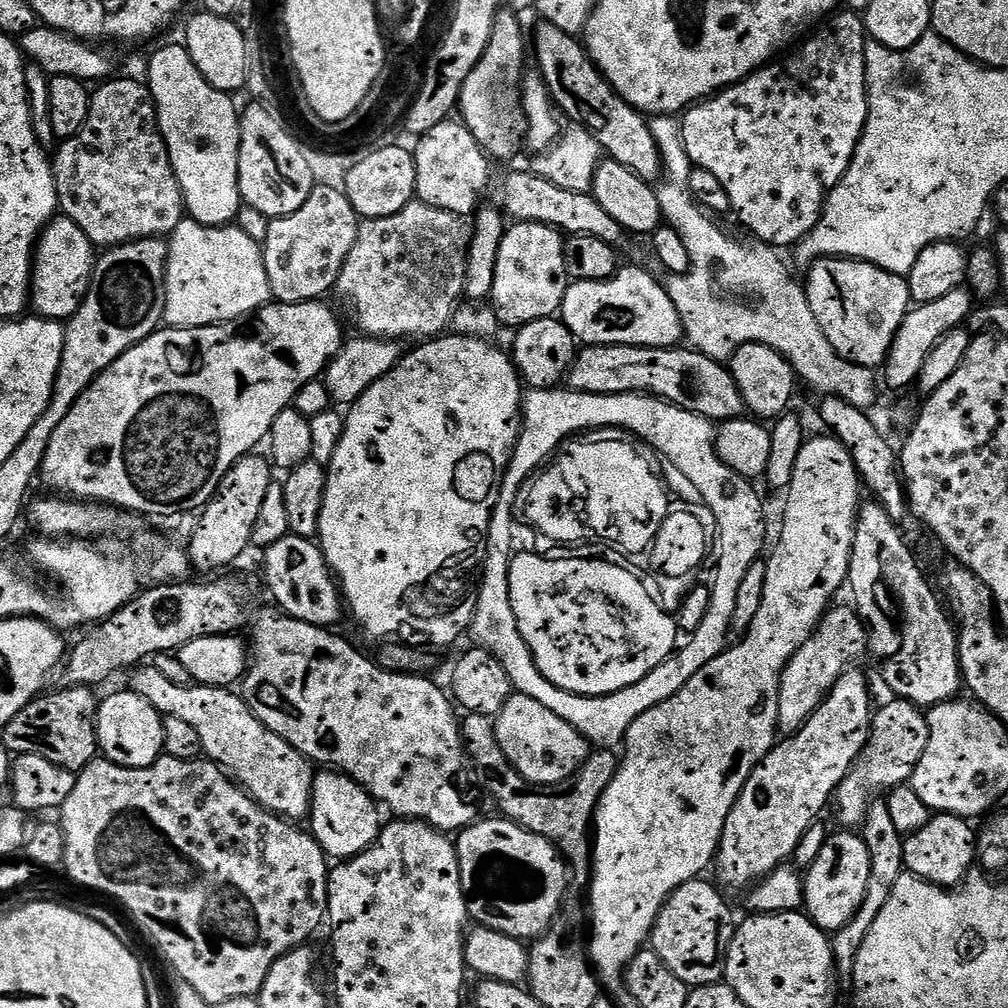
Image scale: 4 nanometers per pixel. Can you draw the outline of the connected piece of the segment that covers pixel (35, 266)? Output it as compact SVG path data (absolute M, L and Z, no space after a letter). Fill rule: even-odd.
M57 215L46 225L36 243L36 254L32 261L31 307L46 320L71 320L88 293L92 266L97 259L90 238L82 234L80 227L70 217Z

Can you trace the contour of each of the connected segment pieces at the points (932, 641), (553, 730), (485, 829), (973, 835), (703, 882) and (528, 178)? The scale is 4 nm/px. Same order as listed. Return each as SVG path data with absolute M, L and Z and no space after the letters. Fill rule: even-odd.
M861 503L860 515L856 518L856 534L846 584L849 589L852 587L852 596L856 599L854 607L860 614L863 631L868 631L866 644L872 647L872 652L880 663L880 672L892 691L891 695L927 710L934 704L955 700L961 695L960 641L953 617L944 613L944 608L940 605L935 590L928 585L915 554L908 549L900 527L880 503Z
M512 695L502 706L502 710L494 717L498 746L502 746L502 754L526 778L535 784L560 784L569 780L590 755L589 741L570 722L558 718L554 710L542 706L529 696Z
M484 818L477 819L475 824L465 828L464 831L459 833L454 840L456 857L460 863L460 881L462 882L462 890L464 891L465 898L468 899L468 915L473 921L476 920L475 923L481 927L498 930L502 934L513 936L515 940L531 942L535 940L537 936L544 935L544 933L552 927L556 917L560 915L564 907L565 899L569 895L568 871L570 871L570 868L564 857L560 855L560 851L557 850L549 840L542 838L533 832L528 832L525 828L521 828L519 824L514 823L513 820L507 818L499 819L500 820L484 820Z
M942 812L933 815L922 830L912 832L904 841L904 866L911 875L928 880L931 884L936 884L940 888L953 889L967 881L973 871L972 863L975 865L978 860L977 853L977 829L971 828L969 821L962 816L955 816L949 812Z
M708 878L691 880L674 894L662 906L656 924L652 927L650 948L682 978L689 989L701 988L707 984L718 984L724 980L726 958L730 942L738 927L737 917L732 917L732 908L724 901L721 889L708 881Z
M531 170L509 174L508 181L504 184L502 208L513 221L533 220L551 228L559 228L561 233L568 236L602 238L602 242L612 245L617 250L623 249L623 244L630 240L629 233L625 232L624 227L618 222L614 222L614 218L610 218L606 210L602 210L602 206L591 191L579 193L564 190L559 186L554 186L546 178L536 176Z

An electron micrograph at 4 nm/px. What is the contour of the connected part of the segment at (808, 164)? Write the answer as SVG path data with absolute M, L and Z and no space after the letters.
M840 10L824 26L793 56L785 55L780 58L785 60L777 59L732 87L693 104L683 113L680 125L686 154L690 154L693 165L710 170L726 186L734 216L756 235L753 237L757 241L777 250L799 245L812 233L824 213L828 193L846 174L854 158L868 117L864 48L869 37L863 19L851 10Z

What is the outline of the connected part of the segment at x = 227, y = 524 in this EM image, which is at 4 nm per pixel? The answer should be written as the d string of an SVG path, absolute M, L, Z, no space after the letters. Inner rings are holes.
M249 454L240 459L222 478L220 489L209 504L205 504L199 513L200 521L192 532L192 541L186 544L186 551L193 569L200 572L216 572L219 568L228 568L244 551L252 548L254 521L266 499L266 490L274 482L274 468L260 454Z

